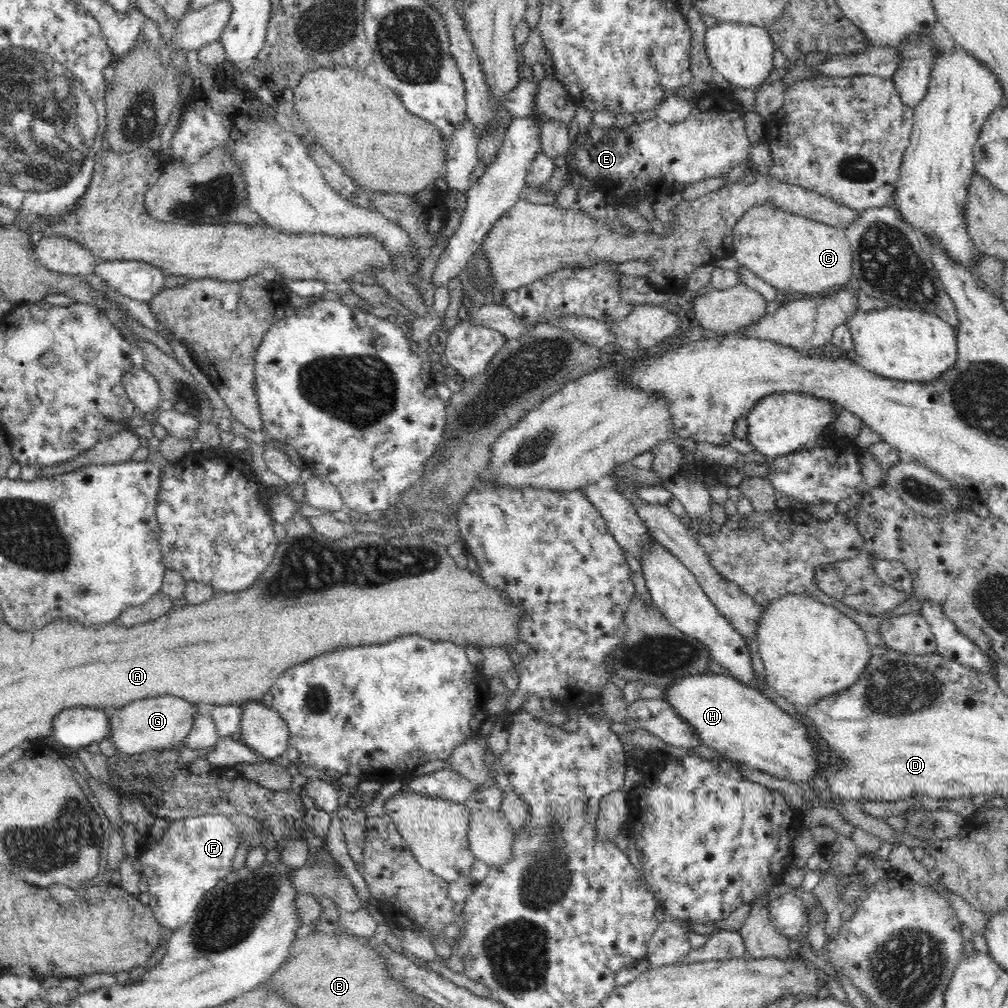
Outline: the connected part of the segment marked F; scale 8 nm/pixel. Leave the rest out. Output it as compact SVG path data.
M203 814L172 821L158 844L152 844L138 856L141 878L148 882L149 904L155 919L172 931L186 924L206 893L231 874L238 844L234 823L227 816Z

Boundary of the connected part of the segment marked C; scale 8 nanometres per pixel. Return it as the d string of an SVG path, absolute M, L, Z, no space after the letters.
M772 204L752 206L734 225L733 256L777 290L806 293L844 286L853 270L853 254L844 229L783 212Z

